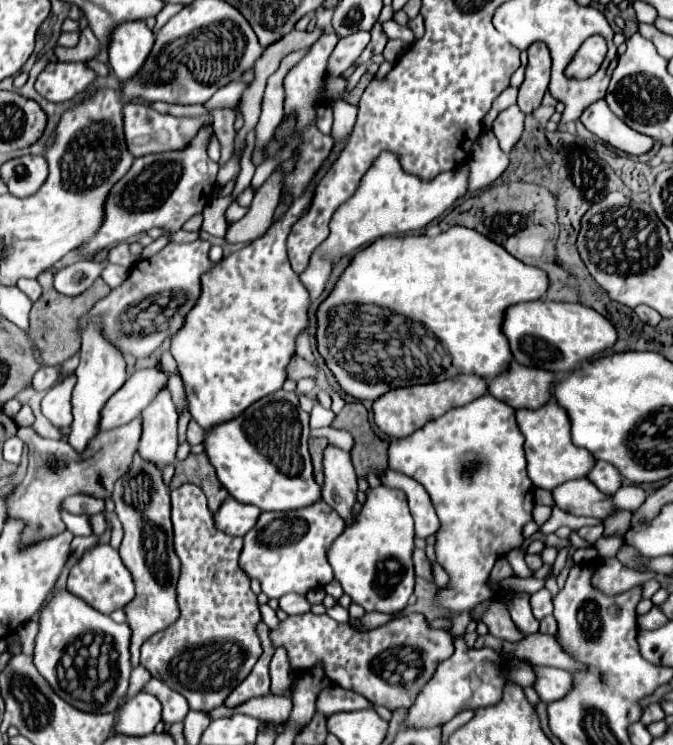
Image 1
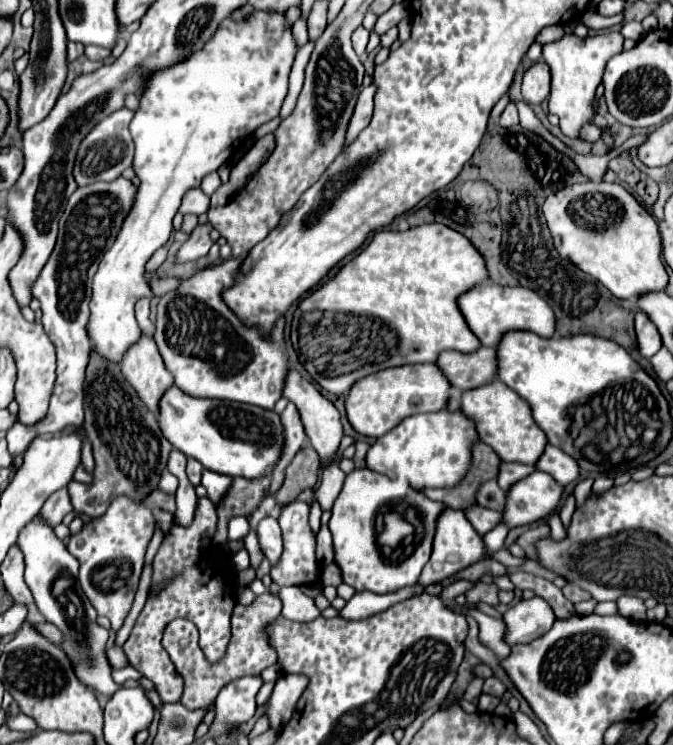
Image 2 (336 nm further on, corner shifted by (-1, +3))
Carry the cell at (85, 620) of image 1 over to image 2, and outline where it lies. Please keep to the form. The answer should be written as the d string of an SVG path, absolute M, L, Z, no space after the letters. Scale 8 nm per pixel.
M33 519L31 523L27 523L19 533L17 543L25 555L25 583L35 597L39 613L45 617L45 621L53 623L63 633L63 639L57 643L57 647L63 649L63 653L71 661L73 673L77 675L79 683L95 693L111 697L119 689L119 685L111 677L113 667L107 659L109 631L97 623L97 611L79 585L77 559L67 551L63 541L55 537L53 529L41 519Z

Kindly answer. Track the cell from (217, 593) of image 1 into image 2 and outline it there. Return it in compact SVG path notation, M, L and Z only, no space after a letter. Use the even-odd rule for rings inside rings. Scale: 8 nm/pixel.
M199 497L191 525L181 527L173 521L169 533L163 537L163 543L153 559L151 585L165 583L165 587L159 593L151 593L147 597L147 603L129 639L123 643L123 651L129 657L129 663L155 683L161 701L173 703L179 701L183 695L183 677L175 671L173 661L161 645L161 635L169 621L183 617L195 623L195 627L199 629L199 647L209 663L219 663L227 653L227 645L231 639L231 615L235 607L235 583L231 581L229 571L217 571L217 567L233 567L231 561L227 559L225 565L223 559L215 557L211 547L203 547L203 539L213 539L215 531L217 513L207 497ZM211 567L215 569L217 581L211 581Z

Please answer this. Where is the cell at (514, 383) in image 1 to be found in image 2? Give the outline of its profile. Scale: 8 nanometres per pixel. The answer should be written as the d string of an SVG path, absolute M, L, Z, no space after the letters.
M481 347L479 351L467 355L455 351L441 353L437 365L459 391L483 387L497 377L497 353L489 347Z

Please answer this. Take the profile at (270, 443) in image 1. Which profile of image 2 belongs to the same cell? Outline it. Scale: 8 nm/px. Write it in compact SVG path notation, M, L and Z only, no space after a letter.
M175 385L161 397L159 407L159 425L167 441L187 457L195 457L209 471L227 477L261 479L267 477L281 459L285 435L279 413L271 409L235 401L197 399L181 393Z

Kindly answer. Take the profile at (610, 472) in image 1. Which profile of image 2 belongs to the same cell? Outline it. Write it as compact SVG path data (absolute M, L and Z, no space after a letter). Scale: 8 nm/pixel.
M547 445L543 457L537 463L537 469L549 473L561 485L577 483L579 475L581 475L579 463L573 457L569 457L567 453L563 453L559 447L553 447L553 445Z

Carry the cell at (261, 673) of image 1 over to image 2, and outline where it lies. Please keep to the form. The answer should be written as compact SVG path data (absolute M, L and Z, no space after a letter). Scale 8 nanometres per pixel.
M265 593L261 597L255 599L255 605L251 605L251 609L243 607L243 605L235 605L235 613L231 617L231 645L227 649L227 657L223 657L223 661L219 661L219 665L207 665L207 659L203 657L199 645L197 645L197 631L195 625L187 619L175 619L165 627L163 633L163 645L165 651L169 653L171 661L175 663L179 675L185 679L185 693L181 697L181 703L187 709L203 709L209 711L219 695L219 691L245 675L259 675L263 669L271 667L275 663L275 651L267 645L267 639L263 637L263 625L267 625L267 621L271 617L277 617L281 613L281 605L279 599L271 593Z

